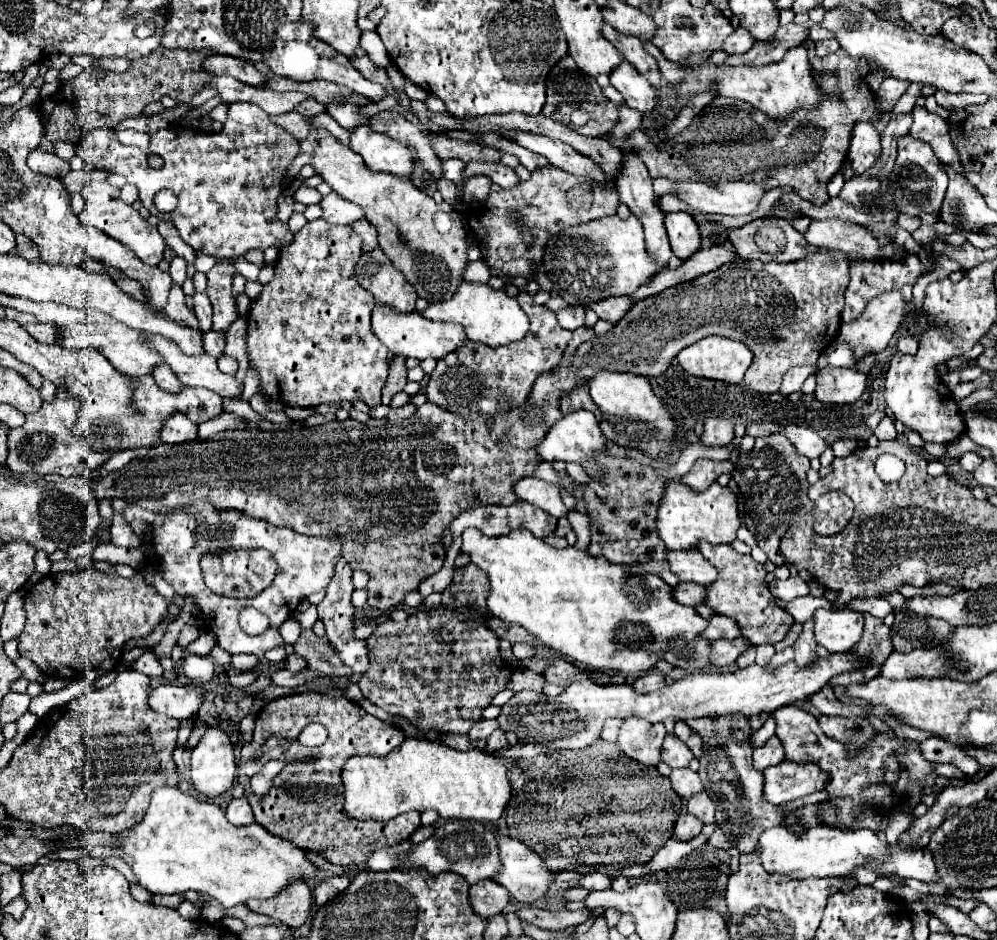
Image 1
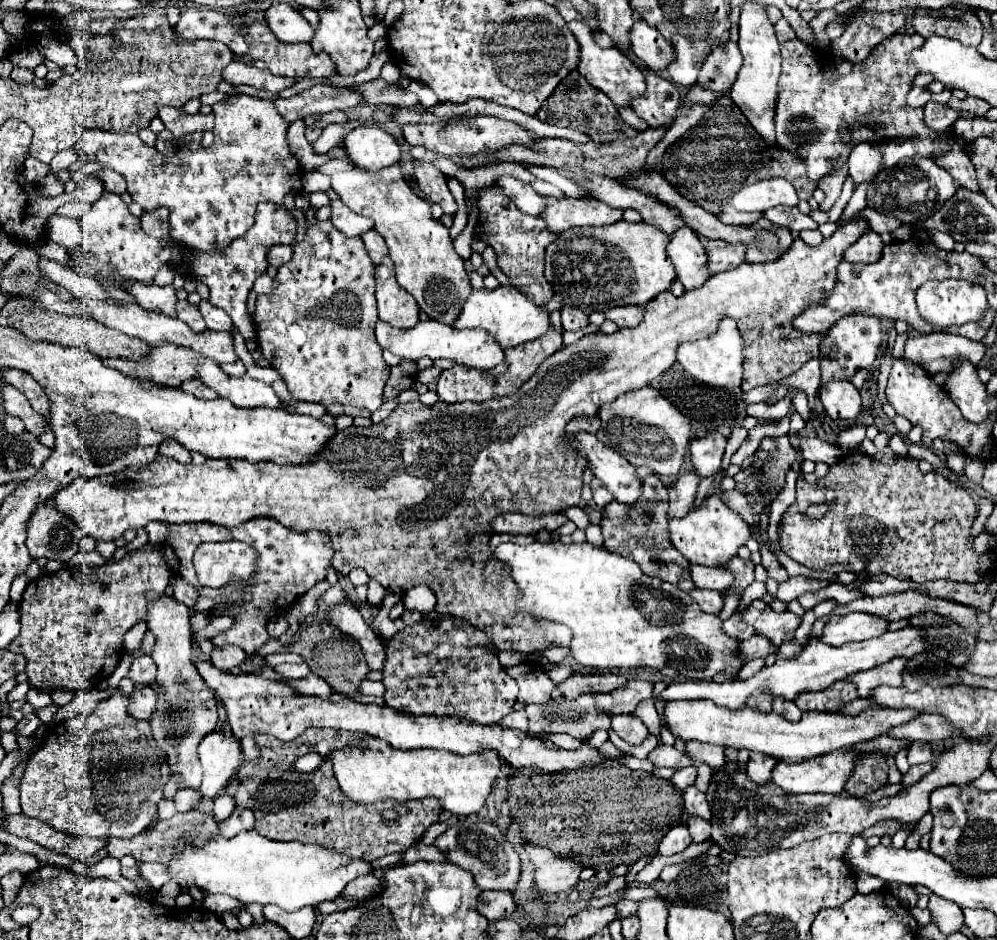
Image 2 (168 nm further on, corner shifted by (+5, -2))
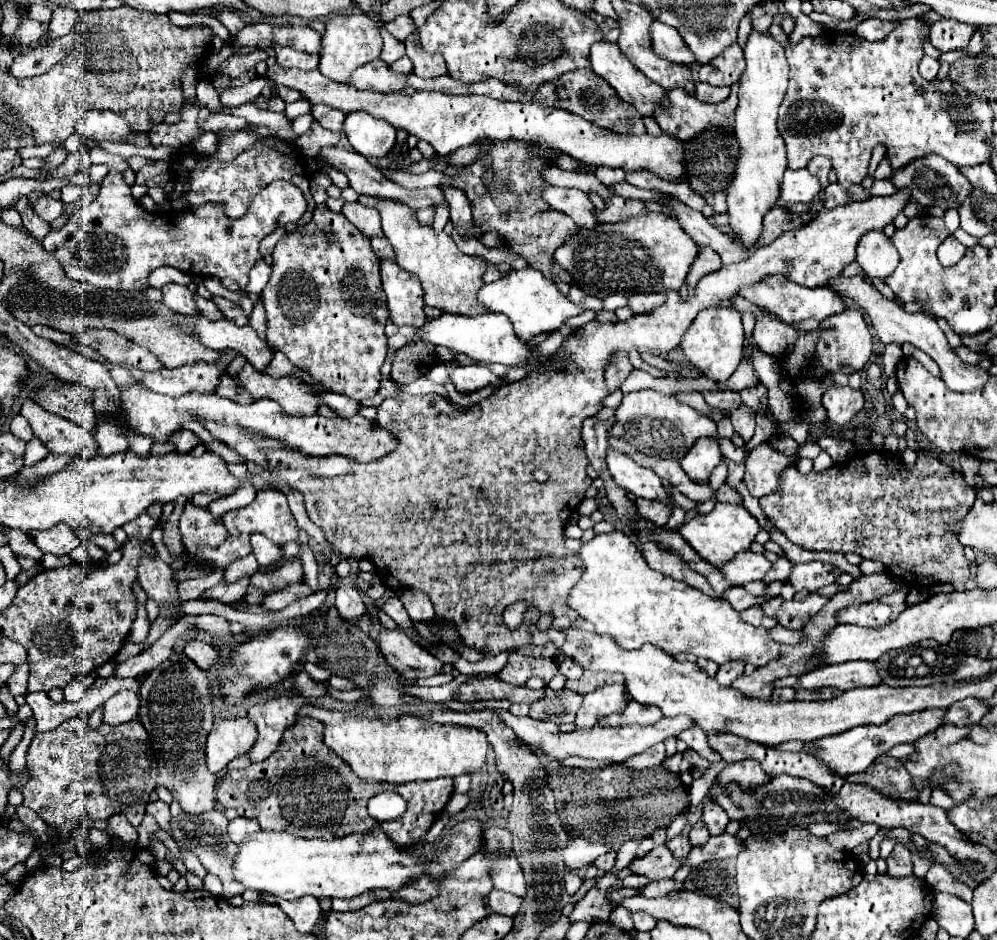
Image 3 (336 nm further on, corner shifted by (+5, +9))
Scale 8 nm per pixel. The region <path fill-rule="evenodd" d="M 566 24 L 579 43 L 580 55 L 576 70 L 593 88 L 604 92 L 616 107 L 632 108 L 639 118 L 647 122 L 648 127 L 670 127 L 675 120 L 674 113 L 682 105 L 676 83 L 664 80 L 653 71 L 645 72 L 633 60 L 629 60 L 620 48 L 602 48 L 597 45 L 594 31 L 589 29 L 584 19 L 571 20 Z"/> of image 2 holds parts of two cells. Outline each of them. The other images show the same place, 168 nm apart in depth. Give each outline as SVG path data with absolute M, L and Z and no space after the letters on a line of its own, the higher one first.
M575 19L566 22L573 37L579 43L580 55L577 65L577 72L587 81L593 88L601 90L607 97L616 104L616 107L630 107L631 100L634 96L644 94L646 89L645 70L639 68L633 60L629 60L624 51L620 48L609 47L602 48L597 45L594 38L594 31L589 29L584 19Z
M653 71L645 72L646 89L644 94L634 96L630 108L647 122L648 127L670 127L674 113L682 105L676 83L664 80Z

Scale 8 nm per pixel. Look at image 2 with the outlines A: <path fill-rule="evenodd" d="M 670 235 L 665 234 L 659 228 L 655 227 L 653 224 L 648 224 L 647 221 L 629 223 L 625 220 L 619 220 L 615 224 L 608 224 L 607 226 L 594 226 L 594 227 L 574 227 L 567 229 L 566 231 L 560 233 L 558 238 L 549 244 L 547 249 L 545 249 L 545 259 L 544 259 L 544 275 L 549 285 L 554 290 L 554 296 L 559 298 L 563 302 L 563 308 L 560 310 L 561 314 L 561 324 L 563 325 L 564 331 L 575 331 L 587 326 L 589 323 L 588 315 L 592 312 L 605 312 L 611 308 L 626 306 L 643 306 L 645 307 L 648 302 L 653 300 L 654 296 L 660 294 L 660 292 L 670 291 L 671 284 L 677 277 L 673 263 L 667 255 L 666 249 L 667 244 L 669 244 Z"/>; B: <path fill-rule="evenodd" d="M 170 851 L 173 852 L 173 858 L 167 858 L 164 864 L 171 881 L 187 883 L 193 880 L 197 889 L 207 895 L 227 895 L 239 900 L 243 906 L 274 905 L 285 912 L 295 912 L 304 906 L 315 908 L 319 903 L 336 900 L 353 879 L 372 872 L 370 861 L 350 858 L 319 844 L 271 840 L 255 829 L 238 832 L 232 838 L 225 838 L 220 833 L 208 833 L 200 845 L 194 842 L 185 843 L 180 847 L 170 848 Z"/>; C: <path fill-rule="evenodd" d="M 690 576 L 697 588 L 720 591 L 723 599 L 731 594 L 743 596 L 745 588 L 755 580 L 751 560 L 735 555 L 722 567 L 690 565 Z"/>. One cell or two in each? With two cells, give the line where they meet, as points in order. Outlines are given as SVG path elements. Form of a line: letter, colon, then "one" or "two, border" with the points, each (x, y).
A: two, border (563, 307), (576, 307), (588, 314)
B: one
C: two, border (723, 565), (732, 575), (732, 581), (726, 588), (720, 591)

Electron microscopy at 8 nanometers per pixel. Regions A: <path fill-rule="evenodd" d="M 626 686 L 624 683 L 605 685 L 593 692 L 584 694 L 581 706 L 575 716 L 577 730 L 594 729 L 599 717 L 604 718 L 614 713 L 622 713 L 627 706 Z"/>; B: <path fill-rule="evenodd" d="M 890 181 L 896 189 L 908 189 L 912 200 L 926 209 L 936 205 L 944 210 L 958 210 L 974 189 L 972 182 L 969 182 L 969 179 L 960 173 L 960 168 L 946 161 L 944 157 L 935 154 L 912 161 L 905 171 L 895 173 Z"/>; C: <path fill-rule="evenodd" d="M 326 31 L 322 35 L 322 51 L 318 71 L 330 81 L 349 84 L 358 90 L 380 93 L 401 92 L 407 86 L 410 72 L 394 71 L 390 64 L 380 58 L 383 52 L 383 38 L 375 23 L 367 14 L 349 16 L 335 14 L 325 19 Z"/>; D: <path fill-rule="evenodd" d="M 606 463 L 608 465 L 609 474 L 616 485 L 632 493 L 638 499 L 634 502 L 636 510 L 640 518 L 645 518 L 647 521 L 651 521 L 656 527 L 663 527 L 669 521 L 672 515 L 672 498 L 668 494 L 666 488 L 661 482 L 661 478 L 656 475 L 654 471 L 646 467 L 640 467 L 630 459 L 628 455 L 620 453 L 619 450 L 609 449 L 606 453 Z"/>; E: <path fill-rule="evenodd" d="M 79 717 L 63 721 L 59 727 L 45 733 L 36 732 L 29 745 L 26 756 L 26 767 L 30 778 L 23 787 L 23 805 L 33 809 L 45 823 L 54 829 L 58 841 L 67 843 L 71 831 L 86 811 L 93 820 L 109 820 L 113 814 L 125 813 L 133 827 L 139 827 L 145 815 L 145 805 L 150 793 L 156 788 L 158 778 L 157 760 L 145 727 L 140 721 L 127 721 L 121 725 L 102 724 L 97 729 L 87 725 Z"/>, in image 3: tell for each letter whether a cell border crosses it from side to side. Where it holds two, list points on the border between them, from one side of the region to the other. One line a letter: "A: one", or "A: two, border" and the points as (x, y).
A: one
B: one
C: two, border (379, 58), (362, 64), (348, 78), (348, 83)
D: two, border (638, 498), (655, 499), (671, 507)
E: one

